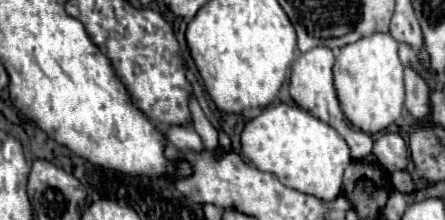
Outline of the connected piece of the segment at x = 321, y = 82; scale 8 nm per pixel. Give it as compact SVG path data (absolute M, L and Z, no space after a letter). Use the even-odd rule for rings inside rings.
M312 48L306 54L300 54L294 64L292 64L292 74L290 74L290 96L292 100L304 108L306 112L310 112L312 116L324 120L326 124L330 124L332 128L338 130L338 134L348 142L348 146L352 148L352 158L354 160L362 160L364 156L372 154L372 138L370 136L356 136L356 132L346 124L344 114L340 110L334 86L332 86L332 66L334 66L334 54L328 48Z

